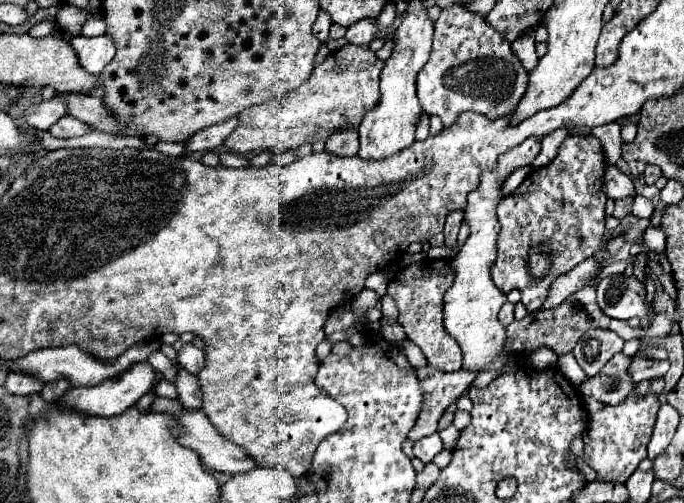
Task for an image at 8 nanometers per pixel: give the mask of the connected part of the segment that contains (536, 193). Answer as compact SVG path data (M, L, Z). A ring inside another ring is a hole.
M567 136L553 162L533 170L513 194L499 202L497 216L501 232L497 258L491 264L491 278L503 294L517 288L529 312L543 306L553 280L605 246L605 168L607 160L599 138ZM537 246L549 256L551 270L545 278L533 278L529 272L529 252Z

